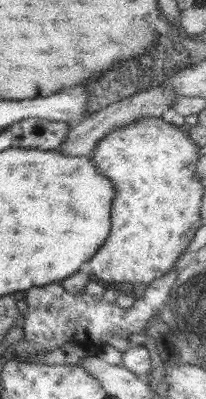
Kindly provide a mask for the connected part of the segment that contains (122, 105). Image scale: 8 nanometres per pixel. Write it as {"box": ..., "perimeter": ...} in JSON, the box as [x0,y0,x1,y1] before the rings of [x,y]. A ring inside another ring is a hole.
{"box":[58,84,176,157],"perimeter":[[[161,84],[160,86],[137,92],[123,101],[118,101],[118,103],[112,103],[111,105],[90,114],[86,119],[82,117],[78,123],[71,125],[70,129],[66,132],[60,147],[58,147],[58,151],[64,155],[71,155],[72,157],[87,156],[88,153],[94,149],[97,141],[103,135],[106,135],[106,132],[120,126],[128,125],[139,117],[152,116],[160,118],[162,111],[167,110],[174,105],[176,98],[174,93],[169,89],[165,89],[163,84]]]}

